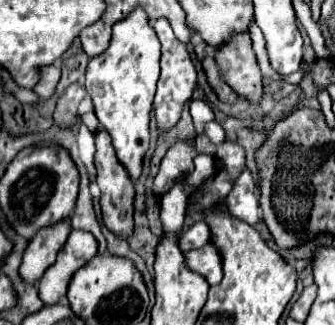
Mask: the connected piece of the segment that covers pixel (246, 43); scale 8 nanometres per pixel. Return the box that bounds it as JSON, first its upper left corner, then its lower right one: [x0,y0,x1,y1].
[215,35,263,103]

